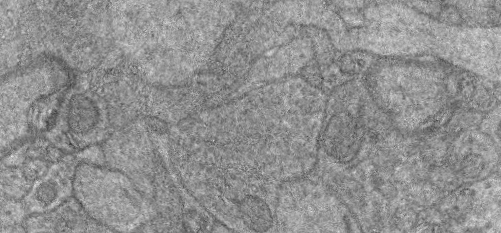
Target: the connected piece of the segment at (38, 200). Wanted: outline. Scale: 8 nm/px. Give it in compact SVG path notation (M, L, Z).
M93 144L76 152L63 153L58 161L49 163L46 173L32 180L30 190L21 199L27 214L50 212L71 197L75 170L81 163L106 167L102 146Z

